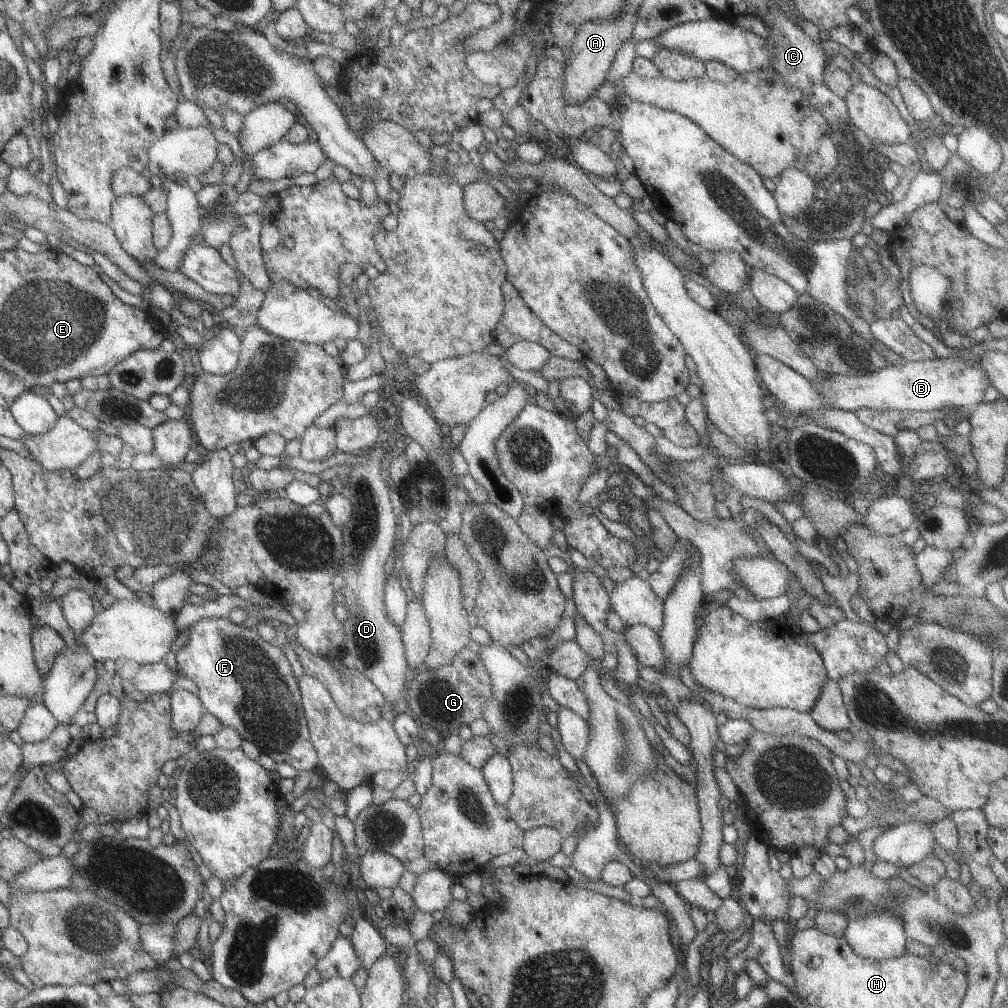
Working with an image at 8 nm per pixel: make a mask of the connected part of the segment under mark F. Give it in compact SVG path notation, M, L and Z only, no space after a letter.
M227 617L199 619L186 626L187 640L174 652L176 668L179 674L186 676L195 684L195 695L201 700L204 712L215 716L224 728L235 730L241 740L253 742L261 754L267 754L276 762L287 762L296 772L315 769L317 756L311 742L302 711L297 680L283 651L269 641L262 640L255 627L233 624Z

